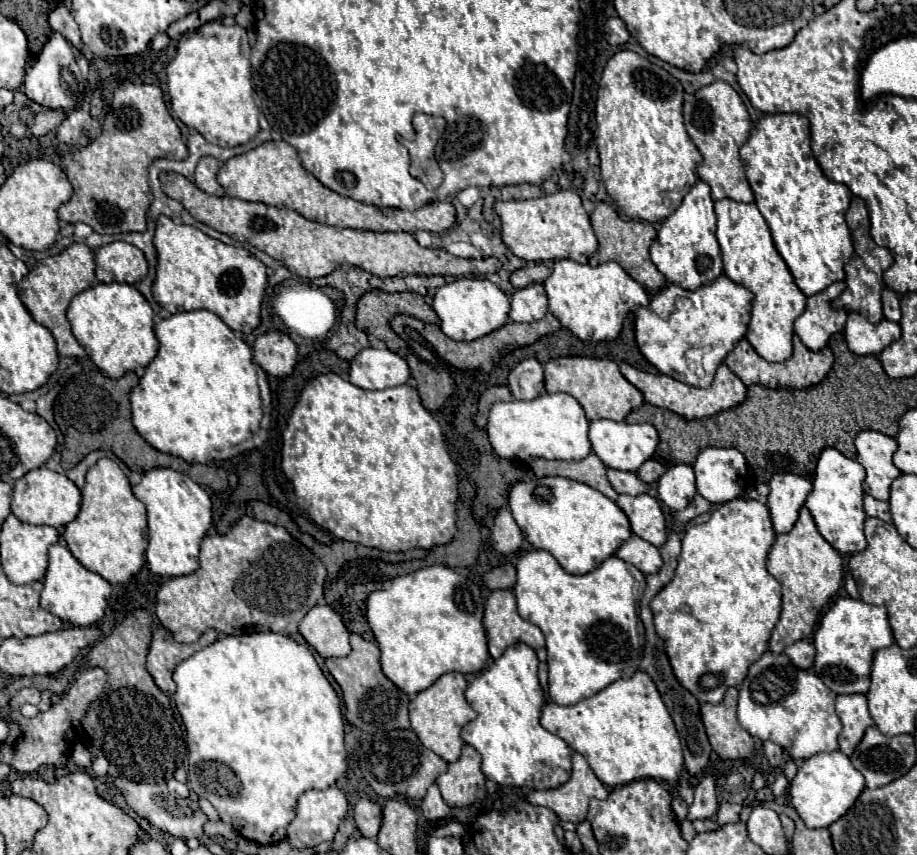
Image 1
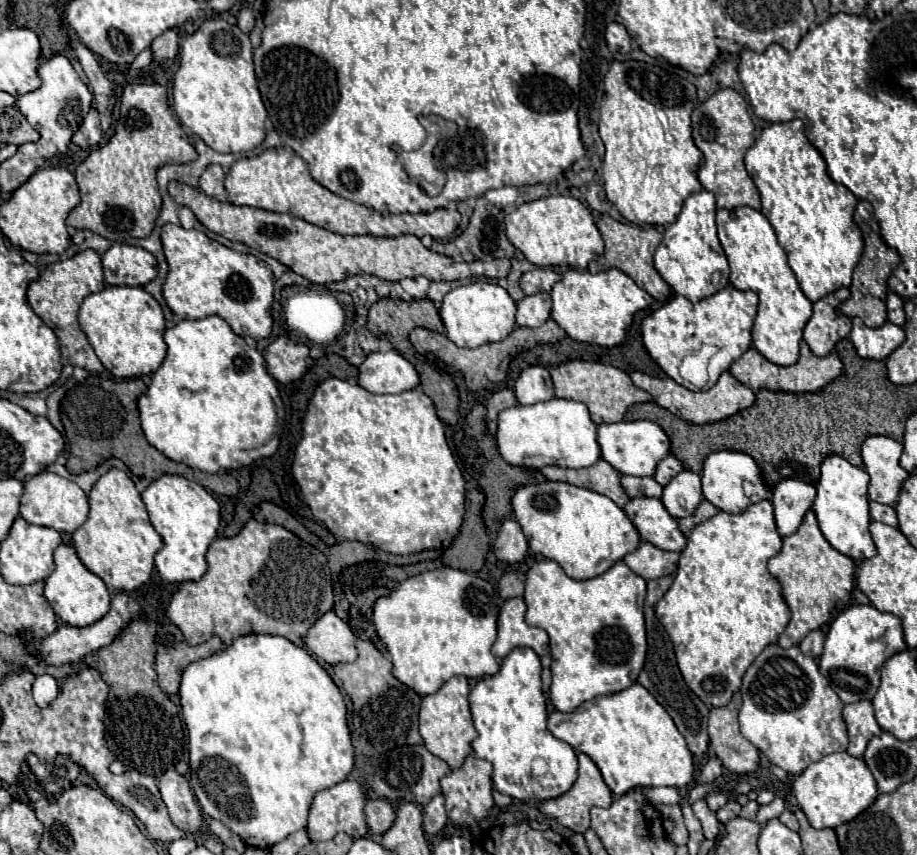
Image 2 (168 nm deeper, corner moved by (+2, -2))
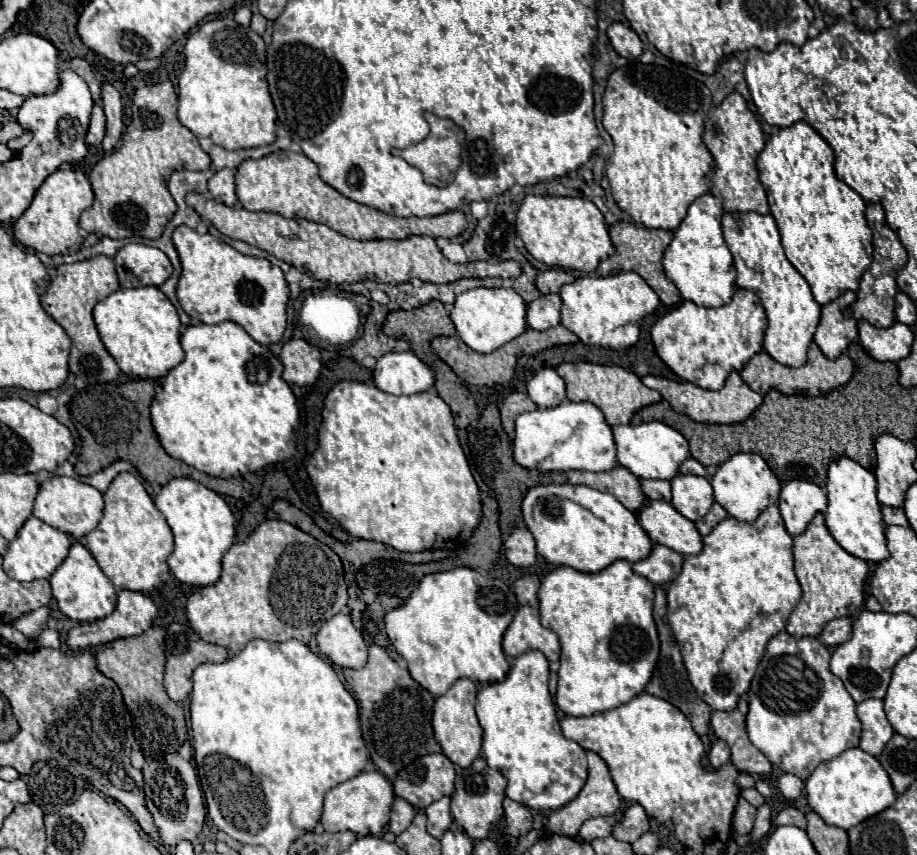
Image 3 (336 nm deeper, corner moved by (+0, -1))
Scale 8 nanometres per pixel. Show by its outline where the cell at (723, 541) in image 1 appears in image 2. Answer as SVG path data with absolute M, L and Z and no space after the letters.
M770 501L750 505L742 513L718 511L712 519L696 525L688 535L686 549L680 553L674 583L666 595L656 603L656 619L664 625L674 641L674 653L686 685L708 707L724 707L740 689L742 675L752 661L786 629L790 611L782 599L778 581L768 573L768 559L782 547L782 539L774 525Z

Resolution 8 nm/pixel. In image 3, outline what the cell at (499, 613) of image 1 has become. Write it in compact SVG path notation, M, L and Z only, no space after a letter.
M522 606L504 634L504 652L516 658L528 650L540 650L548 660L560 660L558 636L540 624L538 608Z

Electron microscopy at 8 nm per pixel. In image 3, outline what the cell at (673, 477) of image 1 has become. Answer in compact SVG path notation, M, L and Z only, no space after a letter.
M678 474L672 480L672 504L688 520L700 520L714 504L710 482L694 474Z

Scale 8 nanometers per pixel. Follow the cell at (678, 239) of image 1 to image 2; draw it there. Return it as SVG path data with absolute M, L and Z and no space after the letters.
M698 191L690 195L678 219L670 223L664 231L664 239L658 245L654 253L654 267L662 275L662 279L680 295L696 303L698 299L704 299L706 295L714 295L714 291L720 291L726 287L730 269L726 255L722 251L722 245L716 237L716 201L710 191Z

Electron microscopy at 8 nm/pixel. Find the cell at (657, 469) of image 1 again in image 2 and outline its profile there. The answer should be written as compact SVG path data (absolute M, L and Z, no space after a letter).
M668 455L668 457L664 457L660 463L658 463L658 467L656 467L656 471L654 471L654 481L658 481L660 485L666 485L674 475L678 475L680 471L682 471L684 467L682 467L682 463L674 457L674 455Z

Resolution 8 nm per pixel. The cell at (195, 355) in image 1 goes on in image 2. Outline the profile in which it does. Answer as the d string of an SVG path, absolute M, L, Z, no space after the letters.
M218 315L204 319L184 319L178 325L164 331L164 341L168 345L166 359L152 373L146 395L138 399L142 431L152 447L172 461L186 463L192 469L204 473L216 473L220 461L214 461L218 453L227 453L227 469L234 470L248 466L258 459L268 458L256 454L255 447L266 443L276 427L276 409L270 393L278 393L276 381L264 369L264 357L254 347L248 347L240 335L236 335L230 325Z

